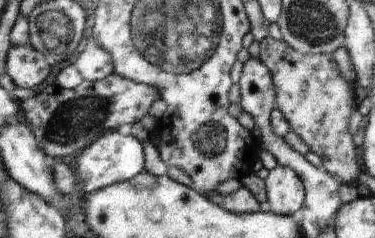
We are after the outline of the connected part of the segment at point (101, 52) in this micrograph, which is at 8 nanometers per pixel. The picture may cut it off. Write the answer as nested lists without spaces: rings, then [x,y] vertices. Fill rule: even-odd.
[[[92,37],[88,38],[84,50],[78,55],[75,66],[83,79],[92,83],[114,73],[113,56]]]

